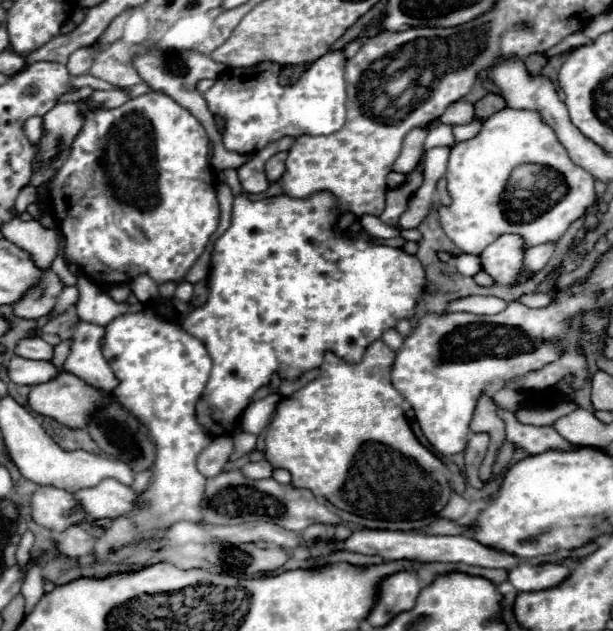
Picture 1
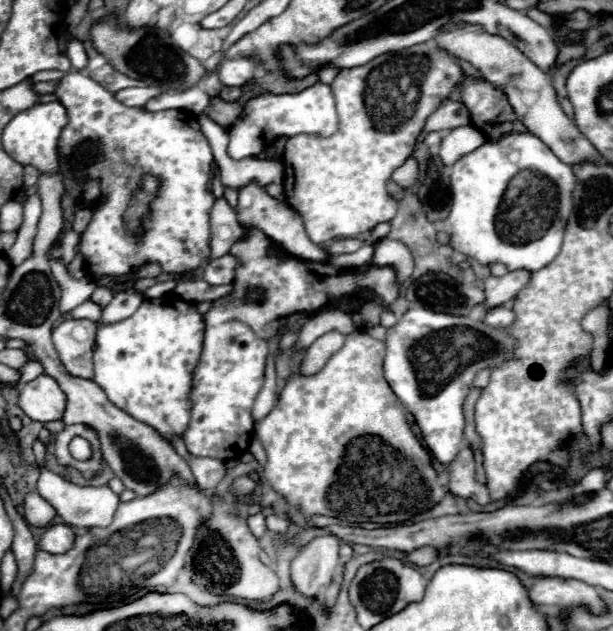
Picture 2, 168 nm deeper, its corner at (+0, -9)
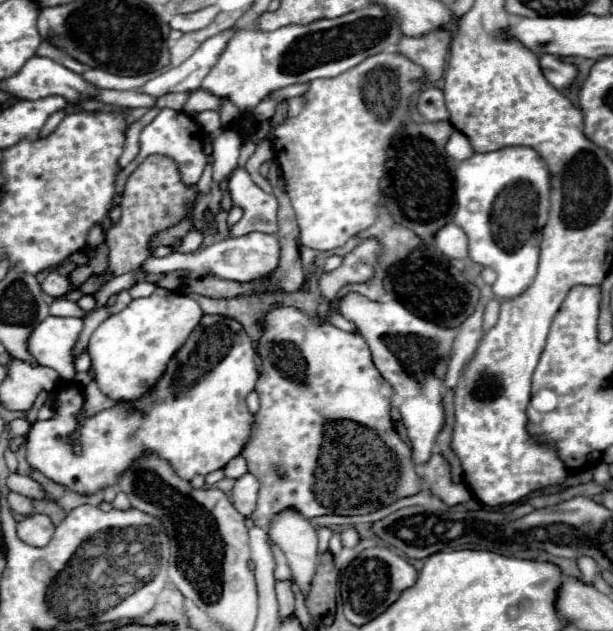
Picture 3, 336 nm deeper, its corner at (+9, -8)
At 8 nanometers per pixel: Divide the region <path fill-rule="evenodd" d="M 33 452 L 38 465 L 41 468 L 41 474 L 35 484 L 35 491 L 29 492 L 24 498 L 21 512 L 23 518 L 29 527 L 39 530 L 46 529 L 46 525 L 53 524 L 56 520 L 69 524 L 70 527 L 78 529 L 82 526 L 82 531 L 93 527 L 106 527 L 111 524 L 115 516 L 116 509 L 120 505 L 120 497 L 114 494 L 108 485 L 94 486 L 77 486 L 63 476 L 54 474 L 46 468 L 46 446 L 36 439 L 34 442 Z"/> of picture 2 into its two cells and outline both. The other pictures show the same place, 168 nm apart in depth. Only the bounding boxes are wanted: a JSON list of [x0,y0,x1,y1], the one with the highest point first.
[[33,439,120,531],[21,491,58,531]]

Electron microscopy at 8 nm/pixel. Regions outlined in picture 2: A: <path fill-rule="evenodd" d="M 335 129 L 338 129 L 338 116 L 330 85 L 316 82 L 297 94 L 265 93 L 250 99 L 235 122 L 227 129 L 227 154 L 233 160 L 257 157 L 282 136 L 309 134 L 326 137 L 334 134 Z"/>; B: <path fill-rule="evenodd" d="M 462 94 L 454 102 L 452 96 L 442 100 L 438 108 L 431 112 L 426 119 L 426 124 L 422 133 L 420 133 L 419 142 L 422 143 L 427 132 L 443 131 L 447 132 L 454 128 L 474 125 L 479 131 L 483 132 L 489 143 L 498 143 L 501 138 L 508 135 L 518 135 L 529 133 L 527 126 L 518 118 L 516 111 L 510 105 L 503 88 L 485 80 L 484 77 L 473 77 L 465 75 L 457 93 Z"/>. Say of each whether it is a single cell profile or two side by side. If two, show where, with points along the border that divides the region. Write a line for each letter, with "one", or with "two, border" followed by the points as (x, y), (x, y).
A: one
B: two, border (459, 98), (469, 113), (471, 124)

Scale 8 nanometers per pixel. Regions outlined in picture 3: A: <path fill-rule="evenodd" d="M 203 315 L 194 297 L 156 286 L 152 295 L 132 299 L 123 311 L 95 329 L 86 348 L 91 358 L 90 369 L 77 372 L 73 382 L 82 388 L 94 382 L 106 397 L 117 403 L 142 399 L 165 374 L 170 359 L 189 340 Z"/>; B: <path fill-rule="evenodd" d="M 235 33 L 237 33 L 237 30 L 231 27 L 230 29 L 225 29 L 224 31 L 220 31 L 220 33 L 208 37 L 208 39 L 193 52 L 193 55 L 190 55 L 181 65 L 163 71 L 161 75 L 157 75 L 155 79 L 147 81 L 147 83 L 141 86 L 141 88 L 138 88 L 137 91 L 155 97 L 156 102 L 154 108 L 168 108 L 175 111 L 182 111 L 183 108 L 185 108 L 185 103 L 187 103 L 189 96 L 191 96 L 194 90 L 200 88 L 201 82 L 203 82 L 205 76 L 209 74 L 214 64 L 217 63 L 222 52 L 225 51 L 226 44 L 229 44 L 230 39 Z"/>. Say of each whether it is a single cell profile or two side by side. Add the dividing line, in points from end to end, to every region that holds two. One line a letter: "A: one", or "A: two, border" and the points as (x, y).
A: one
B: two, border (192, 91), (168, 92), (156, 98)

